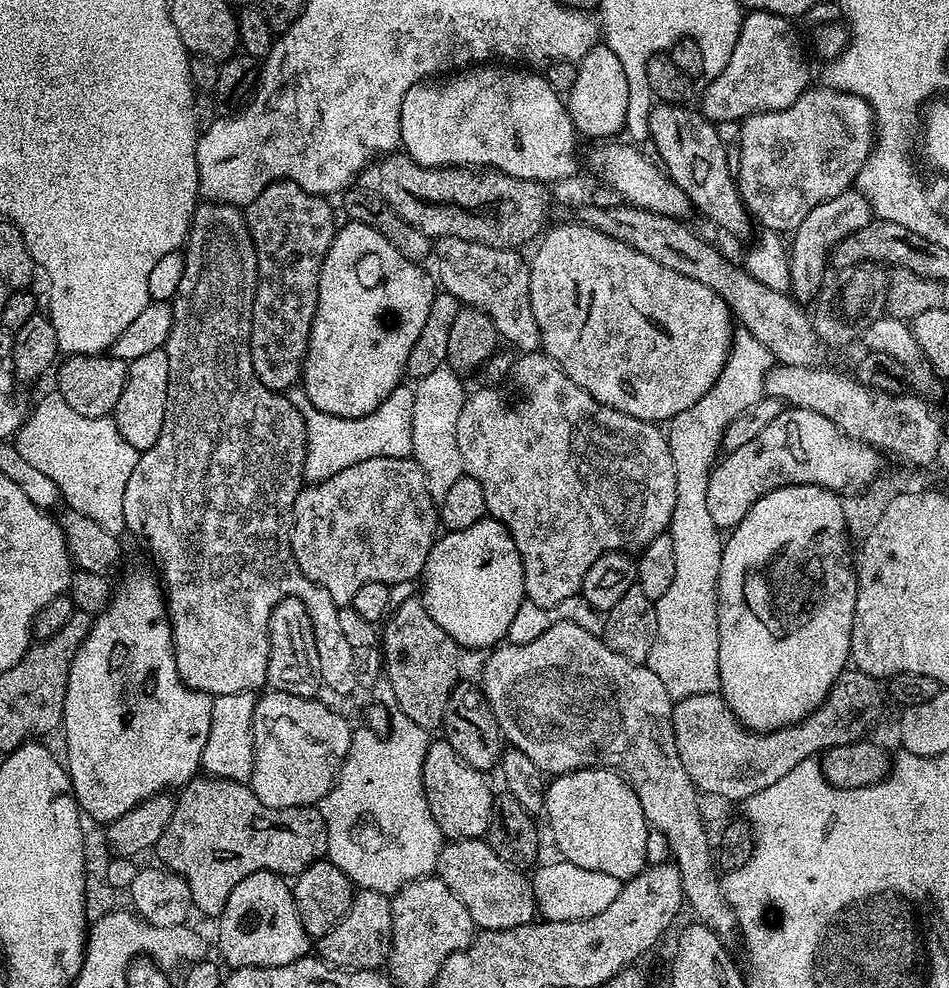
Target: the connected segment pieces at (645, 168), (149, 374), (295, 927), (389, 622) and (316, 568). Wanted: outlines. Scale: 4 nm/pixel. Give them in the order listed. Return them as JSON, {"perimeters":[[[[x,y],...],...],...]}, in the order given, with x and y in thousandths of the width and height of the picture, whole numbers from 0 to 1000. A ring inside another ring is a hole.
{"perimeters":[[[[641,144],[636,147],[630,148],[622,158],[622,166],[625,172],[632,177],[632,184],[648,191],[654,198],[656,203],[660,203],[663,207],[675,211],[677,213],[685,213],[686,215],[692,215],[699,219],[711,219],[713,220],[717,215],[726,214],[727,205],[724,196],[709,184],[703,176],[701,176],[690,165],[686,166],[677,155],[673,154],[673,149],[669,147],[656,144],[658,146],[649,146],[653,144]]],[[[172,352],[158,354],[158,358],[150,358],[150,362],[135,369],[133,391],[129,395],[129,403],[124,403],[122,408],[120,424],[124,439],[129,439],[129,443],[133,443],[133,447],[137,447],[137,451],[141,451],[146,459],[158,455],[158,451],[166,447],[166,439],[171,439],[178,379],[179,366]]],[[[242,907],[232,922],[230,934],[231,971],[237,977],[240,975],[241,981],[301,978],[326,967],[327,948],[318,937],[309,907]]],[[[440,605],[412,616],[403,632],[403,656],[404,652],[407,687],[411,690],[411,698],[415,698],[417,716],[432,727],[432,731],[452,739],[463,738],[468,732],[470,711],[486,687],[485,653],[449,621]]],[[[390,464],[386,468],[377,468],[373,472],[365,472],[354,477],[351,483],[341,482],[334,490],[317,493],[316,498],[310,504],[308,513],[308,560],[314,569],[314,573],[321,579],[322,585],[330,587],[348,605],[352,605],[355,613],[370,612],[373,601],[386,593],[386,589],[403,589],[407,592],[415,592],[419,589],[438,587],[446,580],[449,573],[449,565],[453,561],[455,552],[462,546],[462,510],[455,505],[453,496],[449,492],[449,484],[445,476],[434,464]]]]}

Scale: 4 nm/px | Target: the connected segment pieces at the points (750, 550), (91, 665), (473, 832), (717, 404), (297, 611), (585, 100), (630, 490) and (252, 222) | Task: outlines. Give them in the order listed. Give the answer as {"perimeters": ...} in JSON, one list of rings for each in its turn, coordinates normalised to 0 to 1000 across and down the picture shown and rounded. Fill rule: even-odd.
{"perimeters":[[[[838,490],[837,492],[824,492],[820,496],[811,496],[811,500],[807,500],[803,504],[799,504],[799,508],[795,508],[795,512],[790,512],[790,516],[786,520],[786,524],[782,524],[782,528],[778,528],[776,533],[766,539],[763,547],[763,560],[761,561],[761,573],[759,574],[759,584],[754,590],[754,612],[757,613],[757,682],[759,683],[759,703],[762,704],[764,711],[771,717],[772,723],[780,728],[781,733],[791,737],[795,741],[815,741],[821,737],[825,737],[828,733],[841,733],[844,729],[851,726],[852,718],[861,717],[865,709],[870,709],[870,693],[881,684],[881,676],[878,670],[886,668],[891,659],[891,638],[894,637],[894,615],[897,610],[897,592],[893,589],[891,566],[897,562],[894,547],[889,541],[894,538],[894,526],[889,522],[885,522],[889,518],[890,507],[886,505],[882,499],[877,498],[872,494],[866,492],[858,492],[857,490]],[[767,656],[801,656],[801,664],[767,664]]],[[[139,579],[124,591],[118,608],[100,624],[91,650],[86,650],[74,674],[65,734],[72,756],[70,776],[85,823],[106,836],[129,828],[150,811],[181,800],[177,798],[189,800],[201,791],[212,780],[213,759],[217,759],[217,747],[221,747],[224,705],[191,692],[181,654],[181,630],[169,628],[169,615],[175,610],[173,596],[160,583]]],[[[460,747],[452,752],[445,771],[445,796],[453,824],[457,824],[457,832],[462,832],[469,849],[507,849],[513,843],[521,811],[514,788],[511,782],[489,773],[471,749]]],[[[777,331],[771,342],[771,353],[767,356],[761,379],[757,379],[752,391],[748,391],[748,395],[744,395],[744,399],[740,399],[740,403],[736,403],[738,409],[738,470],[743,476],[749,475],[756,469],[754,456],[757,459],[760,456],[763,436],[767,434],[769,427],[773,427],[773,423],[778,423],[783,417],[790,415],[790,411],[795,411],[799,406],[805,404],[807,400],[805,388],[815,371],[816,365],[811,354],[807,354],[807,350],[803,350],[803,346],[799,346],[799,342],[795,342],[795,338],[790,338],[787,331]]],[[[302,603],[300,607],[289,613],[289,617],[285,621],[282,649],[285,650],[285,662],[282,663],[281,695],[311,704],[332,705],[337,678],[335,654],[331,646],[329,627],[322,613],[314,604]]],[[[640,47],[623,49],[609,62],[607,78],[602,89],[596,93],[599,114],[608,135],[612,139],[625,138],[628,144],[638,140],[649,140],[658,134],[660,123],[660,74],[655,71],[655,63],[651,63],[651,55]],[[635,138],[641,138],[636,139]]],[[[572,354],[553,356],[547,362],[549,364],[545,368],[543,365],[542,377],[544,372],[544,389],[553,397],[552,410],[545,417],[537,413],[527,413],[527,401],[518,393],[506,393],[498,401],[496,398],[489,406],[487,419],[483,419],[485,459],[490,479],[499,483],[504,492],[508,492],[508,500],[512,500],[512,512],[516,516],[517,525],[533,530],[535,539],[542,545],[542,553],[550,565],[552,574],[552,602],[555,610],[566,611],[572,615],[588,615],[597,612],[599,606],[610,600],[613,585],[617,585],[617,577],[622,577],[622,573],[626,573],[626,569],[630,569],[634,561],[667,557],[666,555],[677,557],[682,551],[689,549],[689,545],[685,543],[670,543],[670,429],[673,424],[655,419],[627,405],[617,395],[613,395],[613,391],[605,388]],[[535,505],[552,510],[548,514],[548,522],[544,518],[538,518],[540,510]]],[[[302,184],[286,186],[277,192],[276,196],[268,204],[259,209],[261,232],[263,233],[266,248],[270,254],[270,301],[266,311],[266,337],[261,343],[261,357],[266,360],[268,379],[272,383],[272,387],[276,387],[276,391],[280,391],[287,397],[294,397],[296,399],[302,398],[317,384],[320,376],[320,363],[325,357],[325,339],[329,333],[331,318],[335,310],[335,281],[339,273],[339,265],[344,261],[344,257],[350,248],[350,243],[354,240],[356,234],[356,227],[352,225],[352,215],[325,215],[325,211],[306,211],[306,206],[308,209],[318,209],[320,206],[320,200],[318,202],[306,202],[306,194],[308,192],[310,192],[310,186]]]]}

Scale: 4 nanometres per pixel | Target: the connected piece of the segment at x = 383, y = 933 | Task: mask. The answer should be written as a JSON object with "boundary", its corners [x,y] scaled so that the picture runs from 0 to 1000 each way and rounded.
{"boundary":[[[378,900],[372,906],[369,921],[362,926],[360,933],[356,933],[356,937],[352,937],[352,941],[336,948],[331,955],[336,971],[340,972],[342,976],[368,982],[399,981],[408,973],[412,959],[412,910],[407,905],[388,900]]]}

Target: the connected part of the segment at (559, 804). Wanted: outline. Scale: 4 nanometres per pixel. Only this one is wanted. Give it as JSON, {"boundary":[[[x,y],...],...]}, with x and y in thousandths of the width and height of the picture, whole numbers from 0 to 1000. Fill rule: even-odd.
{"boundary":[[[610,777],[608,781],[583,784],[573,799],[572,825],[577,826],[582,850],[590,861],[587,863],[605,877],[613,877],[613,881],[630,881],[634,885],[643,885],[643,889],[659,893],[679,882],[683,874],[681,848],[684,832],[678,824],[672,804],[652,781],[644,777]]]}

